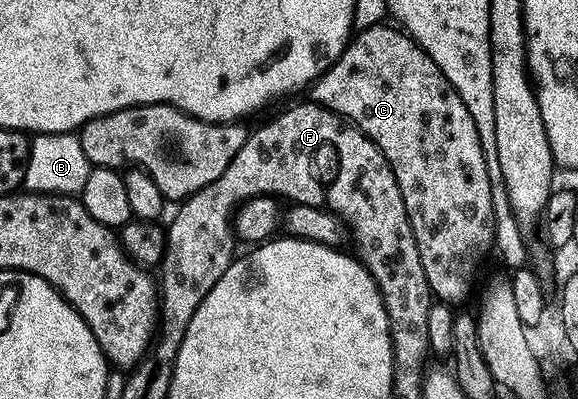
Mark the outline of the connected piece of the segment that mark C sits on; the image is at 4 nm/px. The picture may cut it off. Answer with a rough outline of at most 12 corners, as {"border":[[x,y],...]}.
{"border":[[374,25],[312,101],[388,159],[430,292],[458,307],[495,240],[476,123]]}

